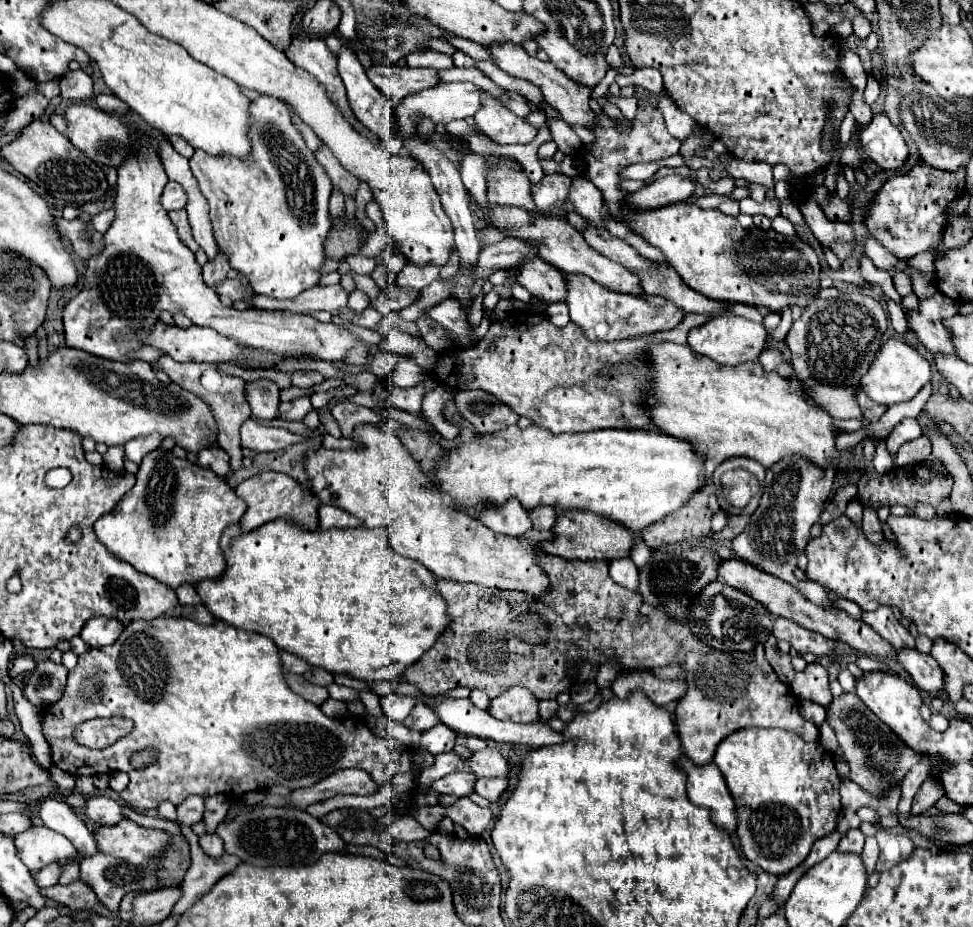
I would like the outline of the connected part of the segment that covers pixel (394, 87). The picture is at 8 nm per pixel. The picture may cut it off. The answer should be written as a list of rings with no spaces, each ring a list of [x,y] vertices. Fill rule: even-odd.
[[[376,64],[368,70],[370,82],[390,100],[392,106],[398,106],[406,96],[416,94],[424,88],[436,86],[438,72],[432,68],[410,68],[394,64]]]

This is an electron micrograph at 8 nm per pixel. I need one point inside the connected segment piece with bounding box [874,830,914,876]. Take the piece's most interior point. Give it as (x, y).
(893, 847)

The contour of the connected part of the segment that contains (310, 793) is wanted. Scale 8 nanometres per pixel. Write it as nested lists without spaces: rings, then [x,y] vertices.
[[[342,770],[342,772],[334,772],[330,778],[320,780],[318,784],[304,788],[304,790],[294,790],[290,794],[290,806],[294,808],[306,808],[310,804],[334,798],[336,794],[360,794],[360,796],[368,796],[378,792],[380,786],[364,772],[364,770]]]

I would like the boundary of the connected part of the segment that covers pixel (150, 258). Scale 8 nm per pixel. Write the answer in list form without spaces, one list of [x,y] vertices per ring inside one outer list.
[[[134,148],[134,154],[130,154],[126,160],[122,160],[122,164],[118,166],[118,184],[116,184],[116,218],[114,218],[114,222],[112,222],[110,230],[104,234],[104,250],[102,250],[102,254],[100,254],[100,256],[96,256],[96,258],[92,258],[92,260],[88,260],[88,264],[86,264],[84,288],[82,288],[82,290],[80,290],[80,294],[78,294],[76,298],[72,298],[72,300],[66,304],[66,308],[64,308],[64,332],[66,332],[66,344],[68,344],[70,348],[78,348],[78,350],[92,352],[92,354],[96,354],[96,356],[100,356],[100,358],[120,360],[120,362],[130,362],[130,358],[128,358],[126,354],[128,354],[130,350],[136,350],[136,348],[140,348],[140,346],[142,346],[142,344],[140,344],[140,340],[136,338],[138,334],[136,334],[136,328],[134,328],[132,320],[134,320],[134,322],[138,322],[138,320],[152,320],[152,322],[156,322],[156,320],[158,320],[158,316],[160,316],[160,312],[168,310],[168,312],[172,312],[172,314],[176,314],[176,312],[190,314],[190,320],[192,320],[192,324],[194,324],[194,326],[208,326],[208,328],[216,330],[218,334],[222,334],[222,336],[226,336],[226,338],[232,338],[232,340],[234,340],[234,342],[238,342],[238,344],[252,346],[252,348],[262,348],[262,350],[274,352],[274,354],[278,354],[278,356],[316,356],[316,358],[322,358],[322,360],[328,360],[328,362],[344,360],[346,352],[348,352],[354,344],[358,344],[358,342],[360,342],[360,340],[358,340],[352,332],[348,332],[344,326],[338,326],[338,324],[332,324],[332,322],[330,322],[330,324],[324,324],[324,322],[314,320],[314,318],[312,318],[312,316],[308,316],[308,314],[264,312],[264,310],[256,310],[256,308],[248,308],[248,310],[234,310],[234,308],[224,306],[224,304],[220,302],[218,294],[216,294],[210,286],[206,286],[206,282],[202,280],[202,266],[198,266],[198,262],[196,262],[194,254],[192,254],[192,252],[190,252],[190,250],[188,250],[188,248],[178,240],[178,236],[176,236],[176,232],[174,232],[174,224],[170,222],[170,218],[168,218],[166,210],[164,210],[164,208],[162,208],[162,204],[160,204],[160,194],[162,194],[162,190],[164,190],[166,182],[168,182],[168,176],[166,176],[166,172],[164,172],[164,168],[162,168],[160,156],[154,156],[154,152],[150,152],[150,148]]]

